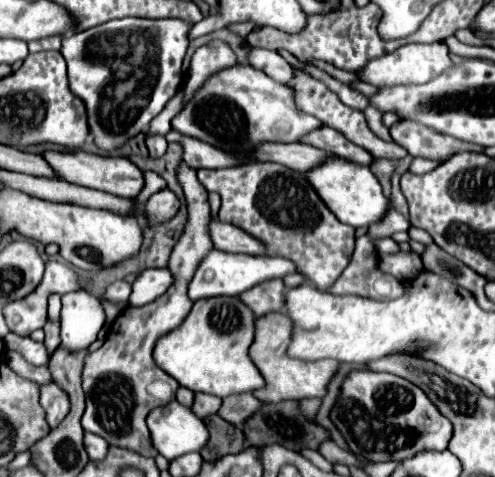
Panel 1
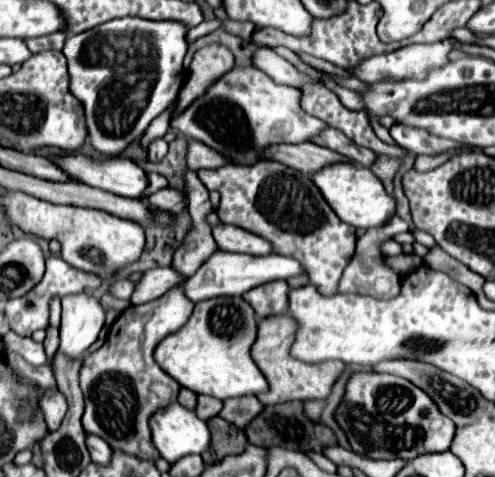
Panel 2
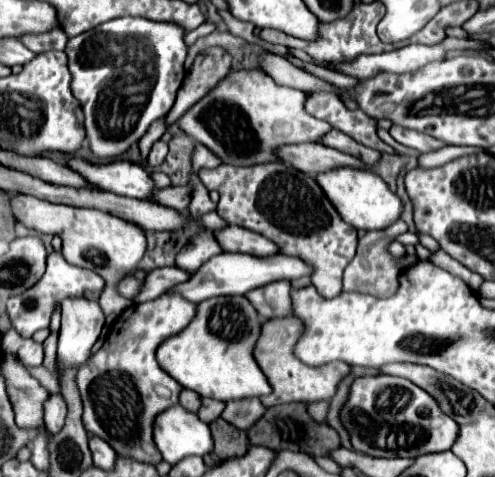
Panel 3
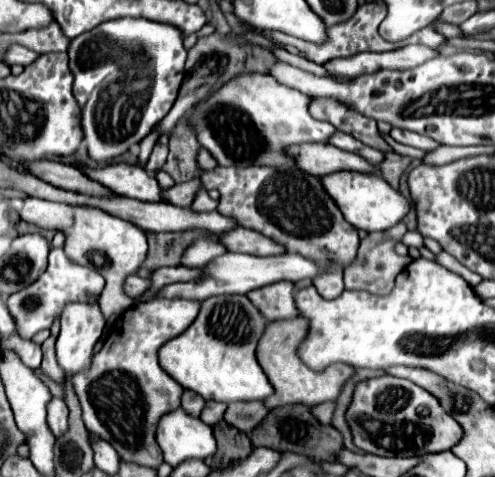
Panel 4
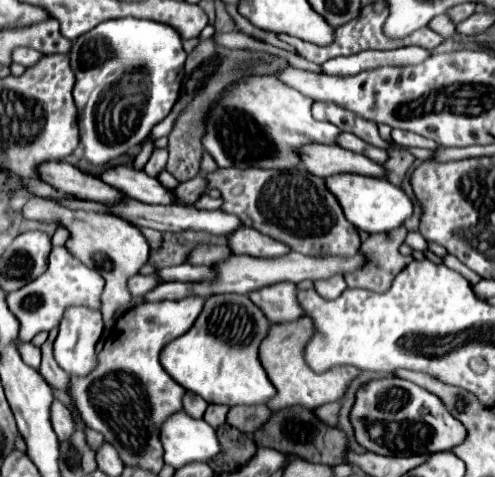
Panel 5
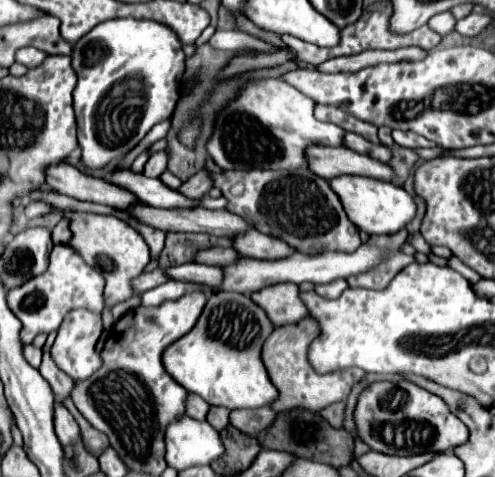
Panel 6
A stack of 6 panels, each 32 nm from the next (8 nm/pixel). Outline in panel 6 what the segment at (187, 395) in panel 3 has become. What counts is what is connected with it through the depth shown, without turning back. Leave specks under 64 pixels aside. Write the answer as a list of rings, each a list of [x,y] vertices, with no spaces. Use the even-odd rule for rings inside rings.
[[[188,394],[188,404],[186,404],[186,414],[190,418],[198,418],[198,420],[206,420],[206,414],[208,414],[208,404],[196,396],[196,394]]]

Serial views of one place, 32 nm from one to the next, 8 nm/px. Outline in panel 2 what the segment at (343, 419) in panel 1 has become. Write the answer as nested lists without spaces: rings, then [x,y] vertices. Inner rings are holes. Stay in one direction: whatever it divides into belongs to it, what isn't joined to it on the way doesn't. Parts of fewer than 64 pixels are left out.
[[[376,372],[350,378],[344,402],[336,410],[336,422],[346,432],[352,450],[374,460],[412,460],[420,454],[444,452],[456,436],[452,420],[436,408],[436,402],[424,390],[400,376]]]

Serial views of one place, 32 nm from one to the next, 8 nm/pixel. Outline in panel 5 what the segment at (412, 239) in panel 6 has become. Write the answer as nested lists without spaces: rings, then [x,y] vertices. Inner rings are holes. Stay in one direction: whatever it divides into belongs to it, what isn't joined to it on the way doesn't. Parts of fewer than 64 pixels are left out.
[[[408,232],[404,241],[412,249],[424,252],[428,249],[428,244],[424,237],[418,232]]]

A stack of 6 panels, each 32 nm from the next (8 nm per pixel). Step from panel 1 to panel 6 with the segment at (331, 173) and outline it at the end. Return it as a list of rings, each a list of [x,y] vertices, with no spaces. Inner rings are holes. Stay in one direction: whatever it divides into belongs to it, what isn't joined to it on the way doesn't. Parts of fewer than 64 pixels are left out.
[[[338,176],[330,182],[334,192],[340,196],[344,210],[352,224],[356,224],[366,234],[394,234],[416,216],[416,202],[414,198],[402,188],[394,186],[392,182],[372,180],[372,178],[360,178],[360,176]]]

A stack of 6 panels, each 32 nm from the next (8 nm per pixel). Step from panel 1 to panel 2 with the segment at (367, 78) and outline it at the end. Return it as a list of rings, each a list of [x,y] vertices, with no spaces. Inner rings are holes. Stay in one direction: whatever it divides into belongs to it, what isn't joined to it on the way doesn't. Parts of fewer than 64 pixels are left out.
[[[446,38],[436,44],[410,44],[388,54],[364,58],[356,68],[348,72],[362,82],[376,82],[380,78],[424,78],[426,72],[434,66],[448,62],[448,52],[454,48],[452,38]]]

